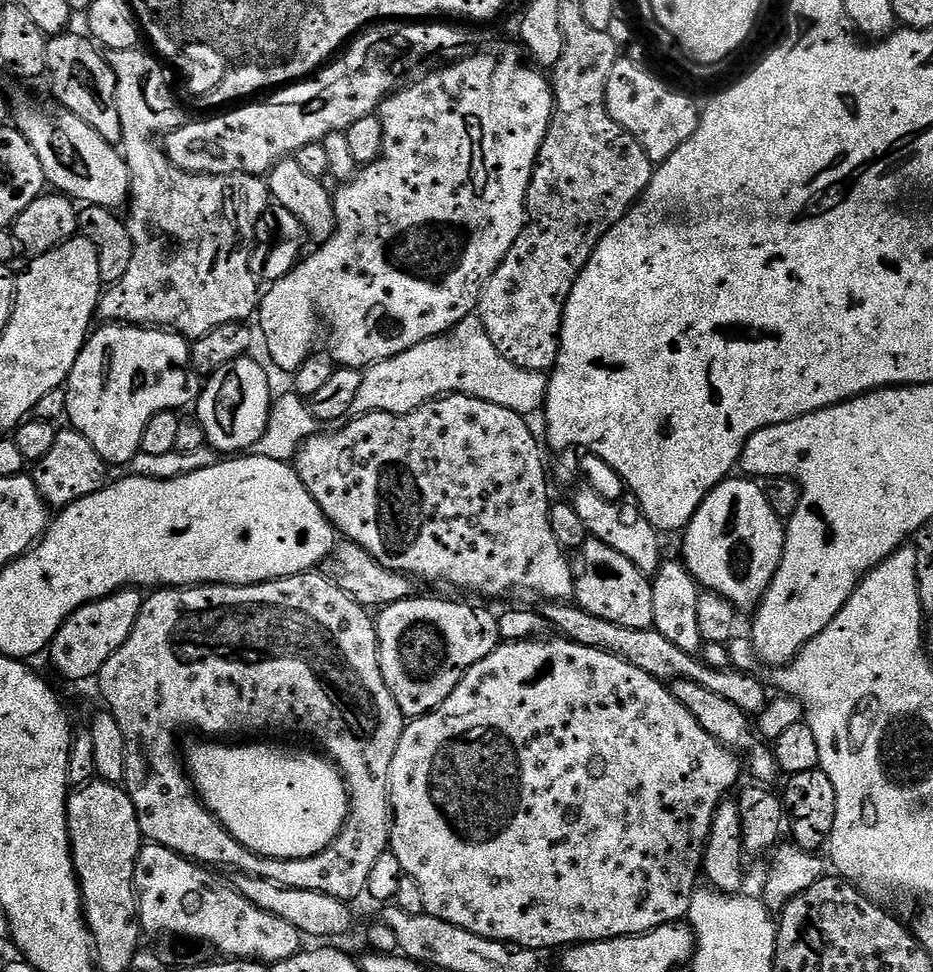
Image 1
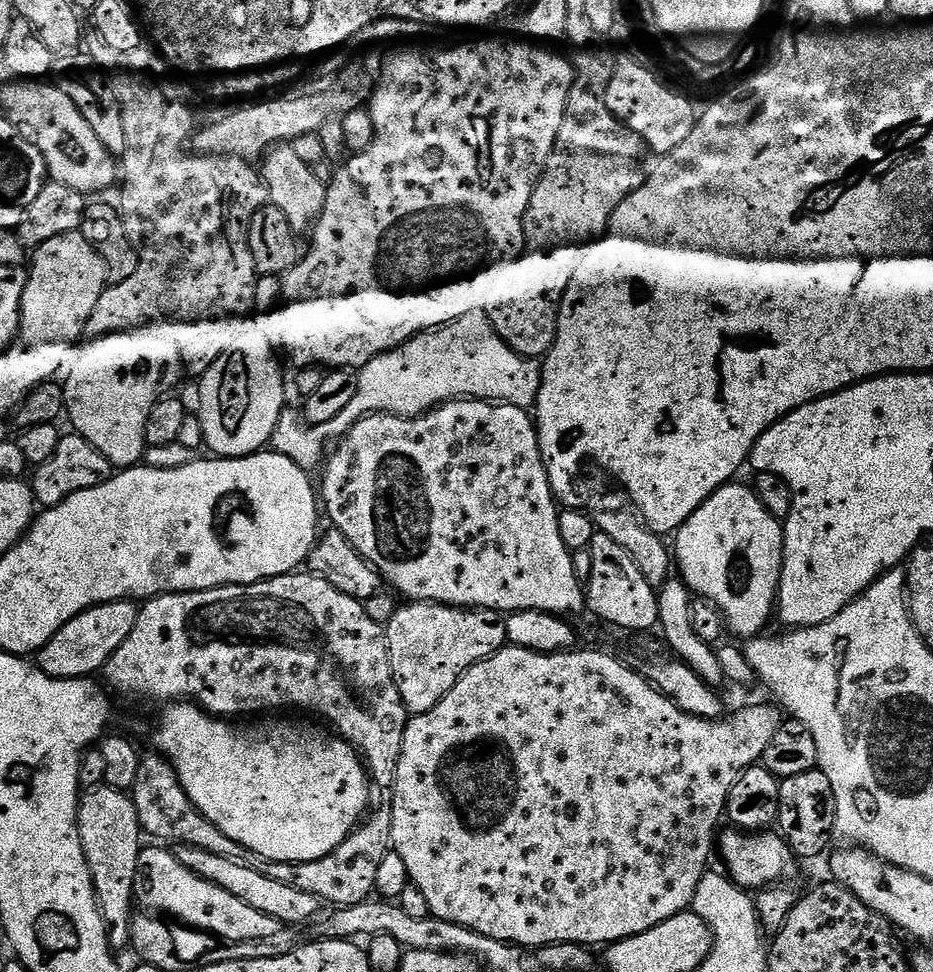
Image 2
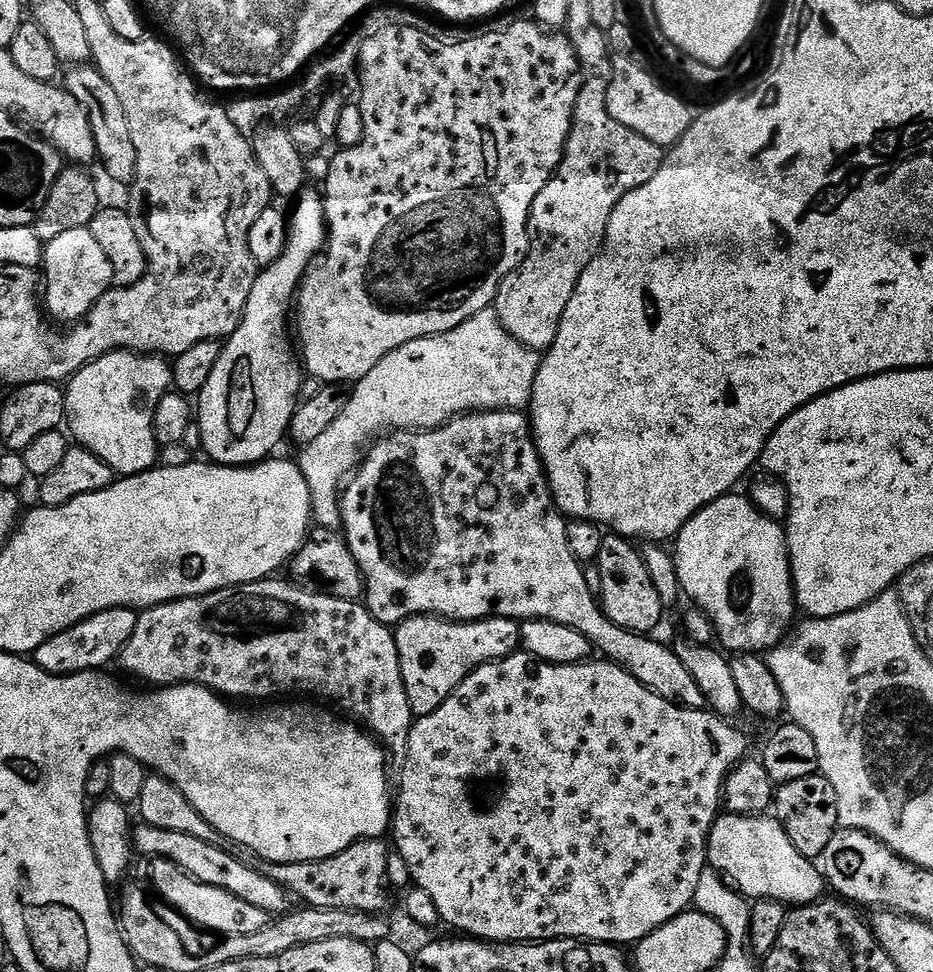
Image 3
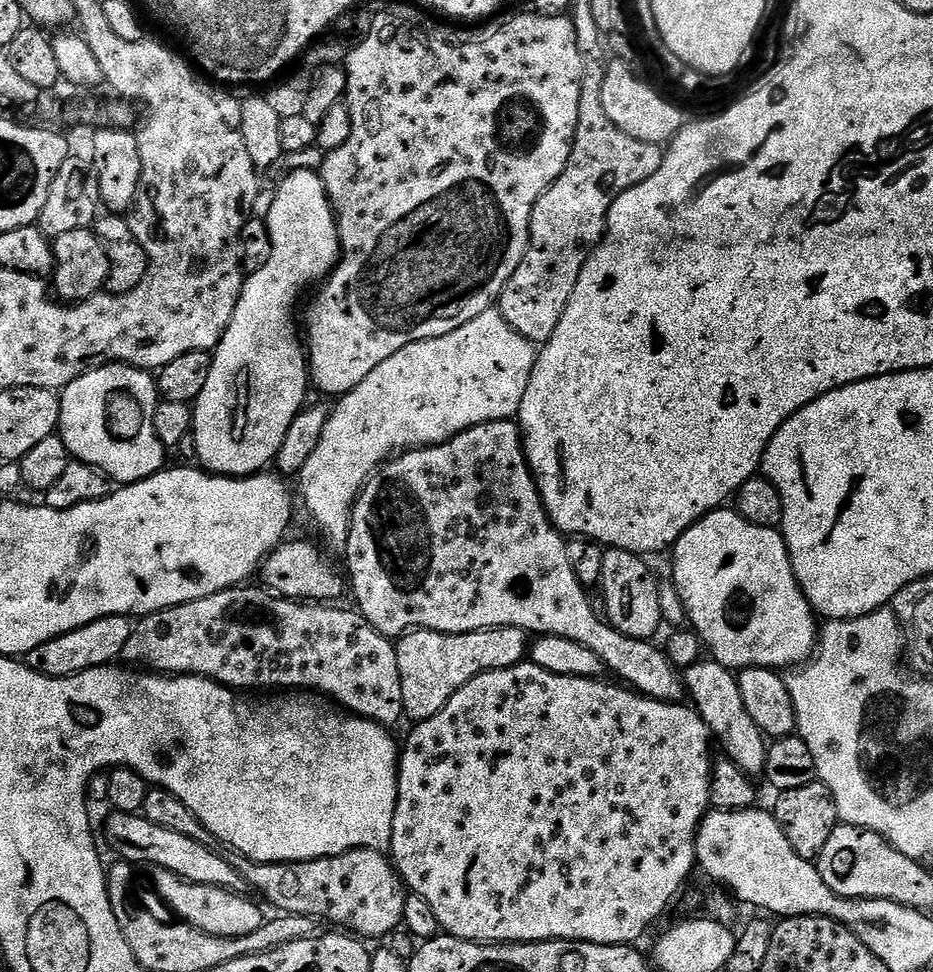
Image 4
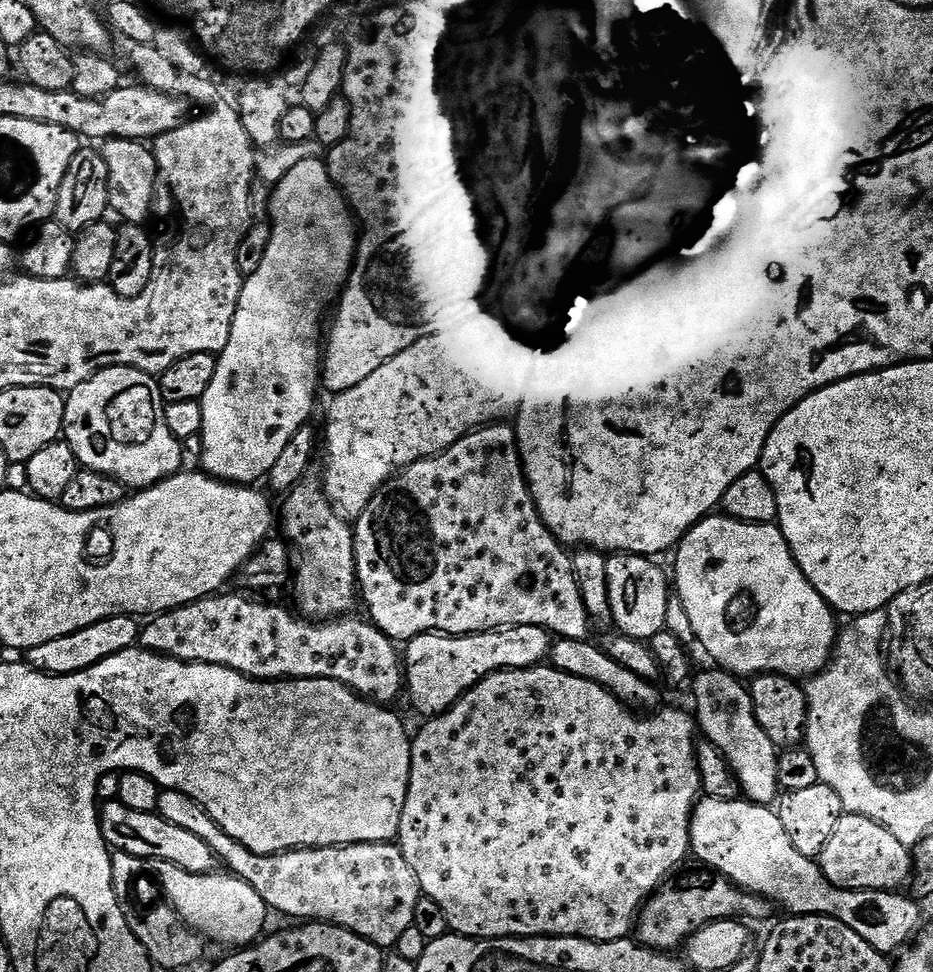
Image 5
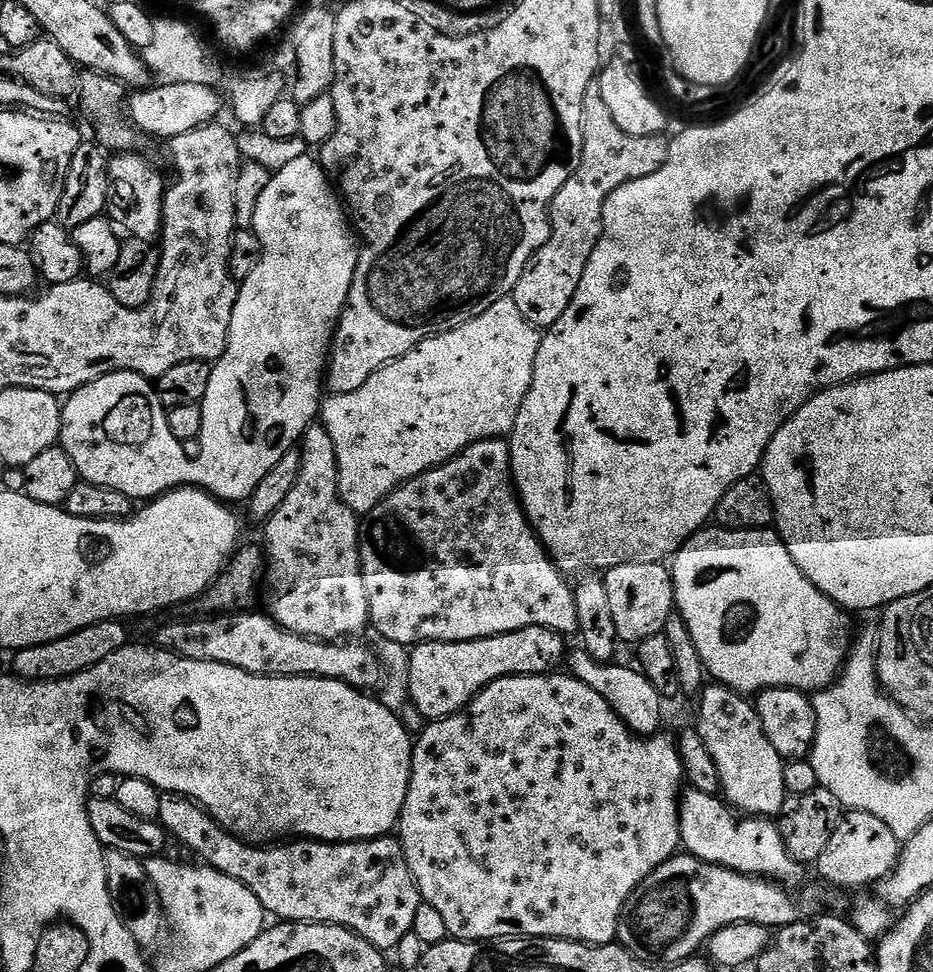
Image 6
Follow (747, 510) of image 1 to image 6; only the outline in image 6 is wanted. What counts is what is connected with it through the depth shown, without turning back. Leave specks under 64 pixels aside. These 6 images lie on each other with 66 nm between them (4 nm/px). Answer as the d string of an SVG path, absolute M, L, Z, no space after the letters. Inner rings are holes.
M708 526L691 536L680 551L676 553L670 564L672 585L676 591L675 611L684 619L690 630L690 638L694 638L694 646L698 646L698 654L704 663L705 673L715 683L725 684L730 690L741 694L759 694L768 688L792 688L805 694L815 694L828 687L840 675L853 647L852 632L848 629L849 617L845 609L841 608L826 594L819 592L802 570L790 558L790 550L786 550L783 540L775 531L763 528L751 528L749 532L733 532L719 526Z

